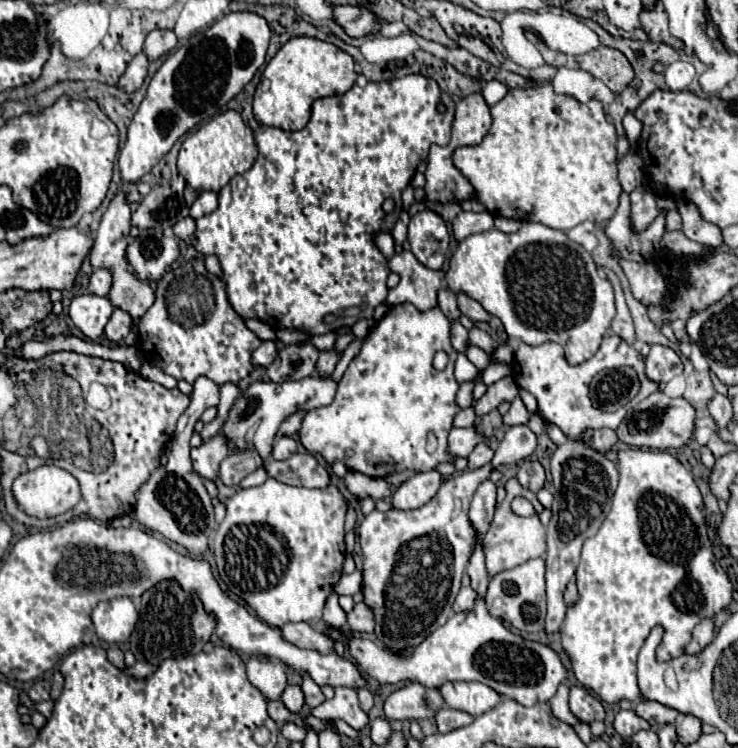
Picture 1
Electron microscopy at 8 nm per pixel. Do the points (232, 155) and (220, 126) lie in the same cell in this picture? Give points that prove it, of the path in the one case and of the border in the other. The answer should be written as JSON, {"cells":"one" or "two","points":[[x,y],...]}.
{"cells":"one","points":[[226,139]]}

